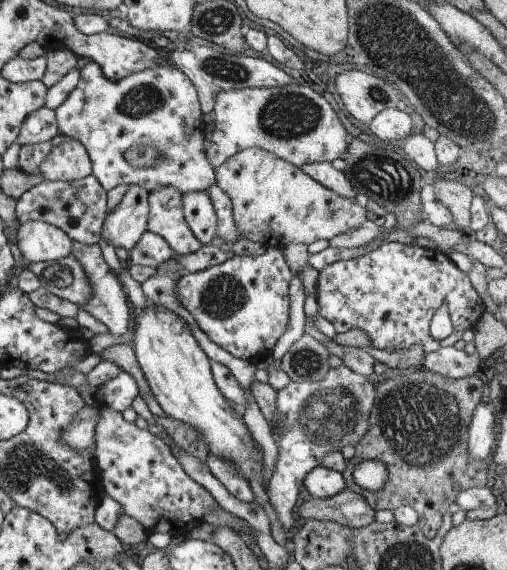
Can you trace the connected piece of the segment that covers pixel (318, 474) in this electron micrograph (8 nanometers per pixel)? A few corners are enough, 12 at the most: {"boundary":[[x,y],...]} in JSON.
{"boundary":[[322,465],[304,479],[315,499],[325,499],[346,488],[343,475]]}

